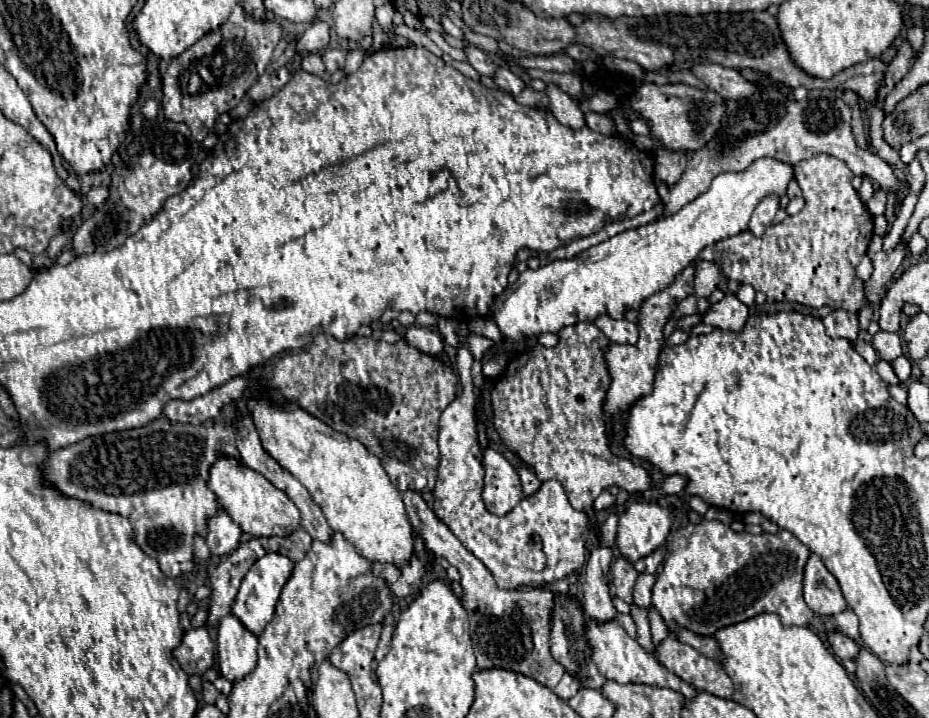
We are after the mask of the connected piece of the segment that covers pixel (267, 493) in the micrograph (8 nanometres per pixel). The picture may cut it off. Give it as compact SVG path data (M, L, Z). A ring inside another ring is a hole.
M220 457L212 469L208 487L218 495L220 505L252 537L288 537L300 527L300 511L294 501L276 489L264 475L240 465L236 459Z

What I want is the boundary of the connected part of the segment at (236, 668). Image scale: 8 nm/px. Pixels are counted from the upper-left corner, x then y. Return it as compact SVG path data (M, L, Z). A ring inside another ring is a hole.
M226 615L218 625L218 669L232 683L242 681L256 667L258 639L242 627L234 615Z

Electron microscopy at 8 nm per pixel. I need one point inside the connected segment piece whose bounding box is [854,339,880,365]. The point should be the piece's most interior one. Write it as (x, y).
(865, 349)

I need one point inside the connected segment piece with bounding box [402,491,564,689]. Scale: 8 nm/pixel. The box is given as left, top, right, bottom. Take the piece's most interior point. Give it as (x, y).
(510, 630)

